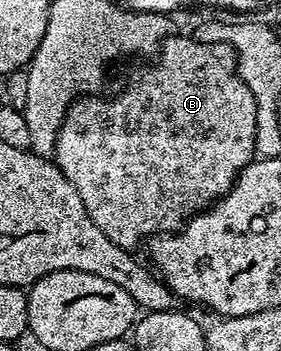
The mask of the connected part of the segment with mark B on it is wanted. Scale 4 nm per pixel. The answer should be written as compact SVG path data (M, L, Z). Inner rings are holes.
M175 35L165 37L155 58L157 61L153 65L146 66L117 97L84 95L73 101L64 112L64 121L60 124L56 136L54 164L60 168L62 175L66 175L66 179L70 179L74 191L78 191L78 196L82 198L82 207L86 207L86 215L94 219L94 227L98 227L98 231L102 231L106 239L129 251L135 250L134 247L139 241L144 243L162 233L175 233L191 217L215 205L220 198L231 191L236 176L251 164L258 153L254 95L250 93L250 87L246 87L246 83L236 71L235 51L224 41L213 40L209 43L207 40L193 37L175 37Z

